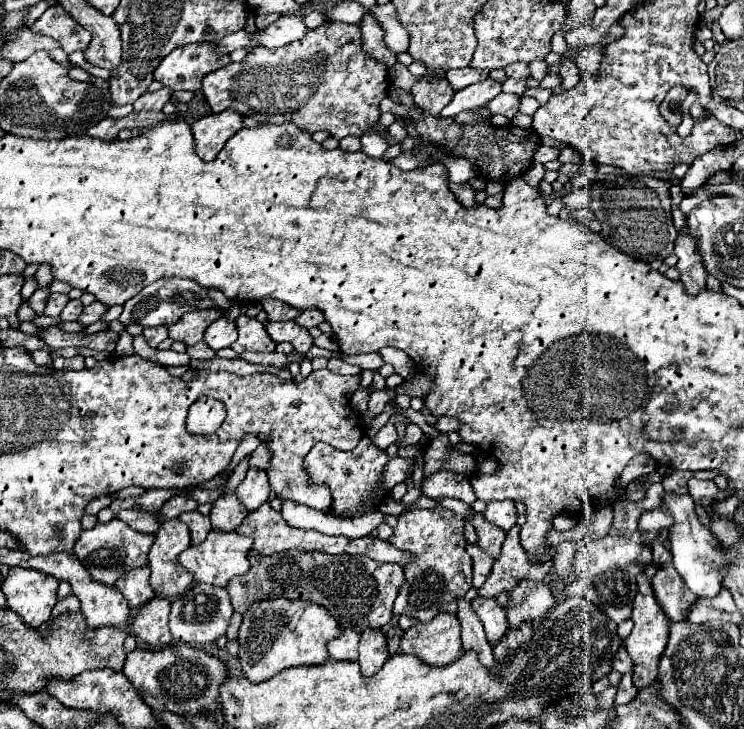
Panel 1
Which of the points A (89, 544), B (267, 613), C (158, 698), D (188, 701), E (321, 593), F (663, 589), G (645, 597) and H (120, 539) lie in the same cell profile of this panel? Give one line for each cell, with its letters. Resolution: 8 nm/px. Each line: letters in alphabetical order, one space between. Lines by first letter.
A H
B
C D
E
F
G

